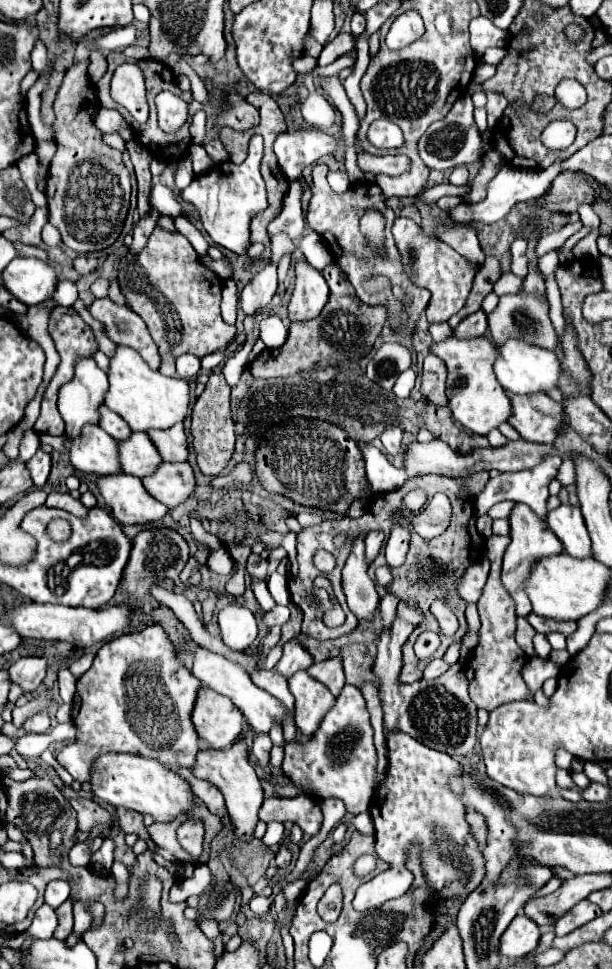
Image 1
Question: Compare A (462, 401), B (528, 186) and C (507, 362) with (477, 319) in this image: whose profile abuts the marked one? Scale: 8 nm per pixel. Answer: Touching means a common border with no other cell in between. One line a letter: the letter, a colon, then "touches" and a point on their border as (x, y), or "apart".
A: touches (467, 339)
B: apart
C: apart

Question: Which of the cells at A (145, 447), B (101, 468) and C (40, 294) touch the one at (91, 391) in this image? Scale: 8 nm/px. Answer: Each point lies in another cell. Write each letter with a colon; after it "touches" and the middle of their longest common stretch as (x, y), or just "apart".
A: apart
B: touches (82, 428)
C: apart

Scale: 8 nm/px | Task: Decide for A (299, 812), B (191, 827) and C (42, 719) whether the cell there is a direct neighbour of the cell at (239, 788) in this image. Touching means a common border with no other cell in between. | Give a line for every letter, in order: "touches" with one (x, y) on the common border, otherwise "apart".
A: touches (259, 809)
B: apart
C: apart

